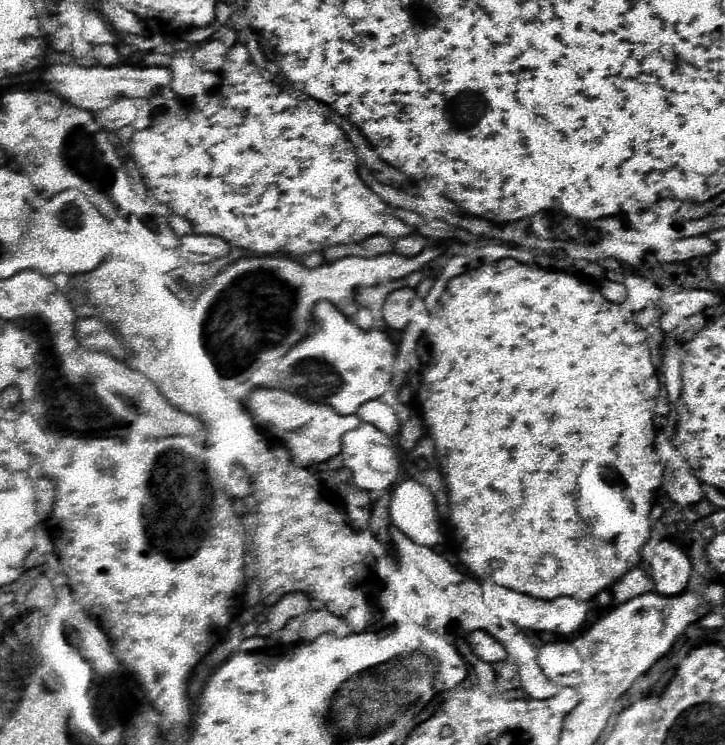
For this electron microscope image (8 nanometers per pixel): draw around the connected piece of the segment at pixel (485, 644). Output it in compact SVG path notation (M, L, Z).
M486 630L470 632L468 640L470 640L474 652L486 662L500 662L500 660L506 660L506 656L508 656L508 652L502 648L502 644L498 644L498 640L494 640Z

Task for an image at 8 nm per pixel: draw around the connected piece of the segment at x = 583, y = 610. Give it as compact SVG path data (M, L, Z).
M484 584L484 598L486 598L486 604L496 612L498 618L512 620L514 624L518 624L522 628L540 630L540 632L556 632L562 636L576 632L588 614L588 602L578 600L574 596L558 596L554 600L538 600L534 596L528 596L528 594L522 594L522 592L504 588L504 586Z

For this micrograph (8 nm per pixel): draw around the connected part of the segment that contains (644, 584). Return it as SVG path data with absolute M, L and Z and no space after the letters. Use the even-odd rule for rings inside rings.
M632 568L630 572L626 572L618 580L614 580L614 584L610 588L612 588L612 594L614 594L616 602L626 602L626 600L630 600L638 594L652 592L654 590L654 580L650 580L646 570Z

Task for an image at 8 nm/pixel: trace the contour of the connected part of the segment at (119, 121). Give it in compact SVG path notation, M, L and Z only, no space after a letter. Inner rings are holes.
M118 98L114 100L114 104L110 104L110 108L98 114L98 122L108 130L120 130L122 126L134 122L138 108L138 98Z

